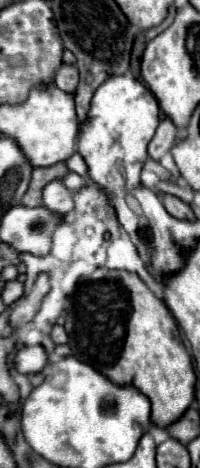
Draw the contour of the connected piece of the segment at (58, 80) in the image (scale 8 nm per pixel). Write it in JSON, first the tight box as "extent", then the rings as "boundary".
{"extent":[54,64,78,94],"boundary":[[[62,64],[60,70],[56,72],[56,78],[54,78],[54,84],[68,92],[68,94],[74,94],[76,86],[78,86],[78,72],[76,72],[76,66],[70,66],[70,64]]]}

